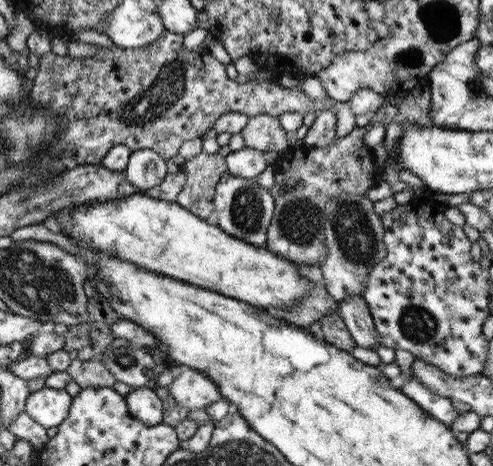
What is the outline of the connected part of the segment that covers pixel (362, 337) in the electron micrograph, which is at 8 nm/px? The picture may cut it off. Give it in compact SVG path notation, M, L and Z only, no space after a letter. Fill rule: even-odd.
M361 295L339 300L337 313L356 346L375 350L379 344L372 316Z

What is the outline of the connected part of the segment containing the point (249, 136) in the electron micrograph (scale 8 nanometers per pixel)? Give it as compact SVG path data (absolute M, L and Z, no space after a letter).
M258 114L248 119L239 133L245 147L258 151L282 152L289 143L285 130L279 126L278 117L271 114Z

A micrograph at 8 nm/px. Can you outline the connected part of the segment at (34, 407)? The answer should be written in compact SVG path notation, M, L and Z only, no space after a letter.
M43 387L27 396L24 412L44 429L53 428L67 416L71 400L64 388L57 390Z

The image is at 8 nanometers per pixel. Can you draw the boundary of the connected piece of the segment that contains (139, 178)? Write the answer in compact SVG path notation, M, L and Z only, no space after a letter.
M153 150L131 151L123 176L125 180L141 190L158 186L167 176L166 161Z

